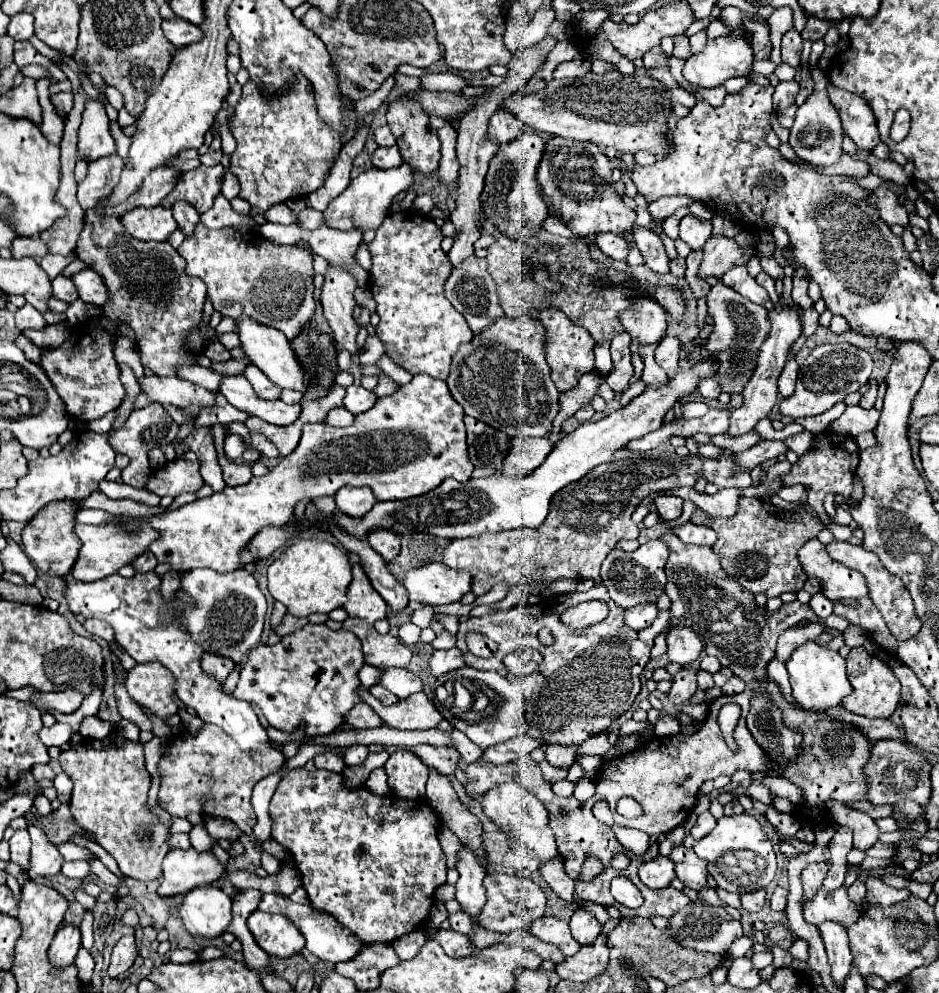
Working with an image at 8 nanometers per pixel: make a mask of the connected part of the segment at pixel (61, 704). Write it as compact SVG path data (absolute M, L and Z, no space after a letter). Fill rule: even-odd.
M64 690L64 692L46 692L46 694L34 694L32 704L40 710L54 708L58 712L76 712L84 700L84 694L78 690Z

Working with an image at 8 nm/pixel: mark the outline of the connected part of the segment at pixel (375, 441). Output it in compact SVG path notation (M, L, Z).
M418 374L412 382L400 386L398 392L384 396L368 412L356 414L354 424L346 428L332 428L326 424L306 424L300 444L292 454L288 454L272 472L264 476L254 476L248 484L238 488L224 488L210 498L194 500L178 510L168 510L162 516L140 518L158 528L160 538L152 542L150 550L162 564L170 564L176 572L186 572L194 568L212 568L216 572L232 572L238 568L240 550L250 542L250 538L264 526L282 526L290 520L294 506L304 498L334 496L344 484L350 486L370 486L378 500L404 500L412 496L426 494L440 486L444 478L454 478L458 482L468 482L474 470L468 458L464 410L454 402L444 380L434 380L430 376Z

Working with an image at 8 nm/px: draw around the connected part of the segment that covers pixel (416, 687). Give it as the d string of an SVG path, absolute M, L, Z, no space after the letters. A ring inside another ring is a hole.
M408 668L384 670L384 674L380 678L380 684L384 688L390 688L400 698L406 698L406 696L422 690L422 680L416 674L412 674Z

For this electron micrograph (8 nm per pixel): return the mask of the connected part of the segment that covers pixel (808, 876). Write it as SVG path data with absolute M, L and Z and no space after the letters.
M810 864L802 870L802 884L804 884L804 900L810 900L816 890L822 886L822 880L828 872L830 864Z

